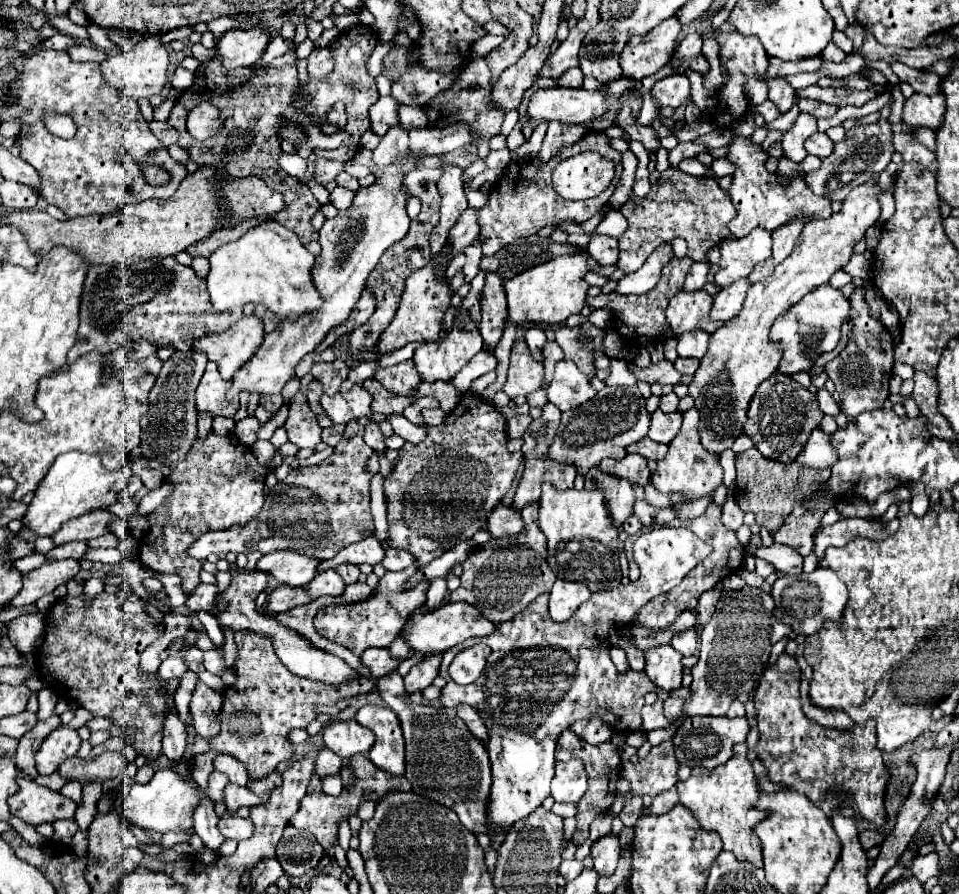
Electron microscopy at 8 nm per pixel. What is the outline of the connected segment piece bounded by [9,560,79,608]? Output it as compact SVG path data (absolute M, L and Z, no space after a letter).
M79 560L51 562L31 570L29 574L23 576L23 588L17 594L17 598L13 598L9 608L35 604L41 596L53 592L57 586L67 584L71 578L75 578L77 572L79 572Z

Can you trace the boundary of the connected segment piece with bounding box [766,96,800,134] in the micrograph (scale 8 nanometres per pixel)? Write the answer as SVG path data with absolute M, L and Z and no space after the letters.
M794 96L793 98L793 106L791 107L791 110L789 112L786 112L783 115L780 115L777 119L775 119L773 122L766 124L769 131L780 131L782 134L787 132L793 125L793 123L796 121L798 115L799 115L799 109L798 109L798 102L799 98L797 96Z

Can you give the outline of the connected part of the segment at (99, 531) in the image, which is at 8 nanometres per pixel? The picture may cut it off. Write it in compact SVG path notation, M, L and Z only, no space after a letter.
M101 510L97 514L85 514L85 518L75 518L75 522L67 522L63 530L59 530L53 540L57 544L65 544L71 540L91 540L109 532L109 523L118 519L113 512Z

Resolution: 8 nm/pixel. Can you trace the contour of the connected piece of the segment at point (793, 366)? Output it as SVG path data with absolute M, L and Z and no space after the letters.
M819 286L815 292L803 296L797 304L793 304L781 318L777 318L777 322L771 328L771 342L779 342L783 356L779 362L777 372L793 376L799 372L811 372L811 368L815 364L807 364L811 360L815 360L819 354L823 352L831 352L835 350L839 338L841 338L841 322L849 316L849 300L835 290L833 286Z

